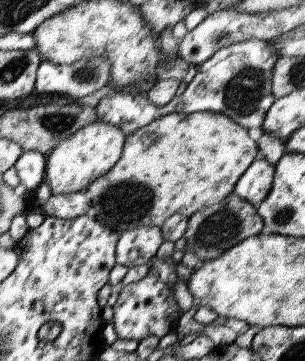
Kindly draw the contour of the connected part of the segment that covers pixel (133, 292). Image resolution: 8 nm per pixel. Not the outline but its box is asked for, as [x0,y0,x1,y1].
[112,256,182,343]

